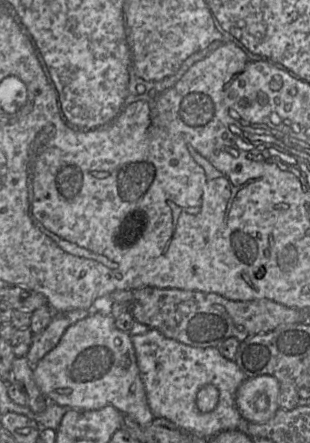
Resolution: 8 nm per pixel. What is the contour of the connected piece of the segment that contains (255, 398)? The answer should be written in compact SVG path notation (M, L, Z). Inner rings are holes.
M270 375L246 378L235 395L241 416L248 422L257 424L270 420L279 409L279 383Z

